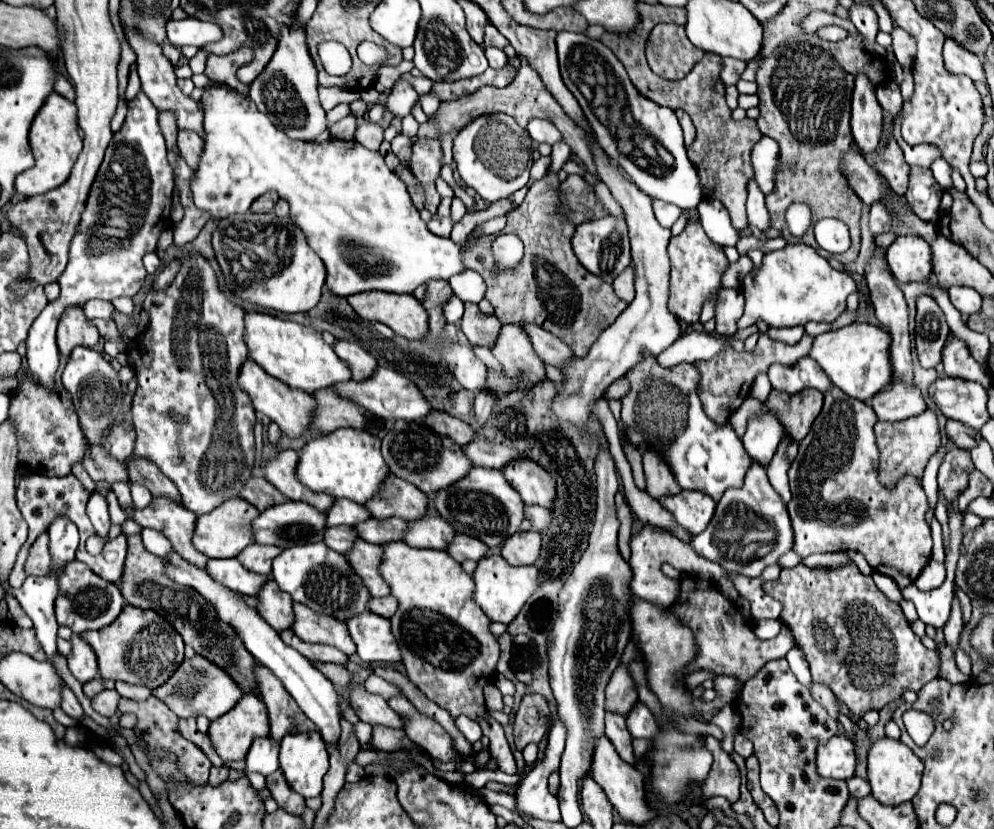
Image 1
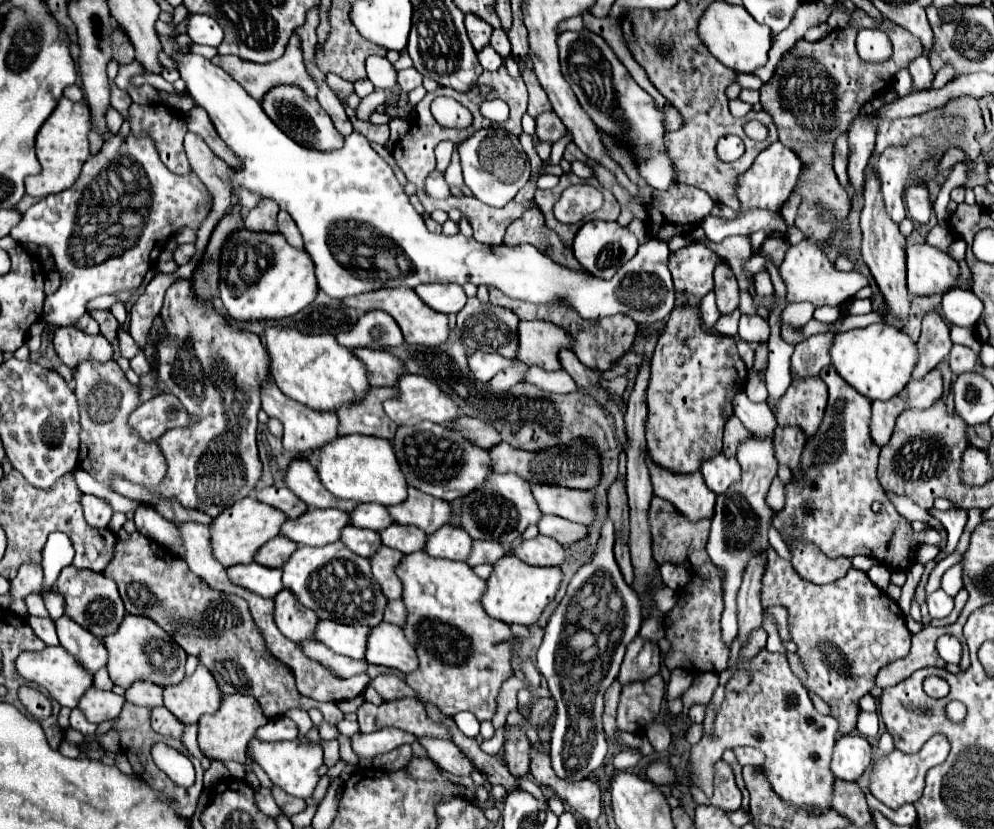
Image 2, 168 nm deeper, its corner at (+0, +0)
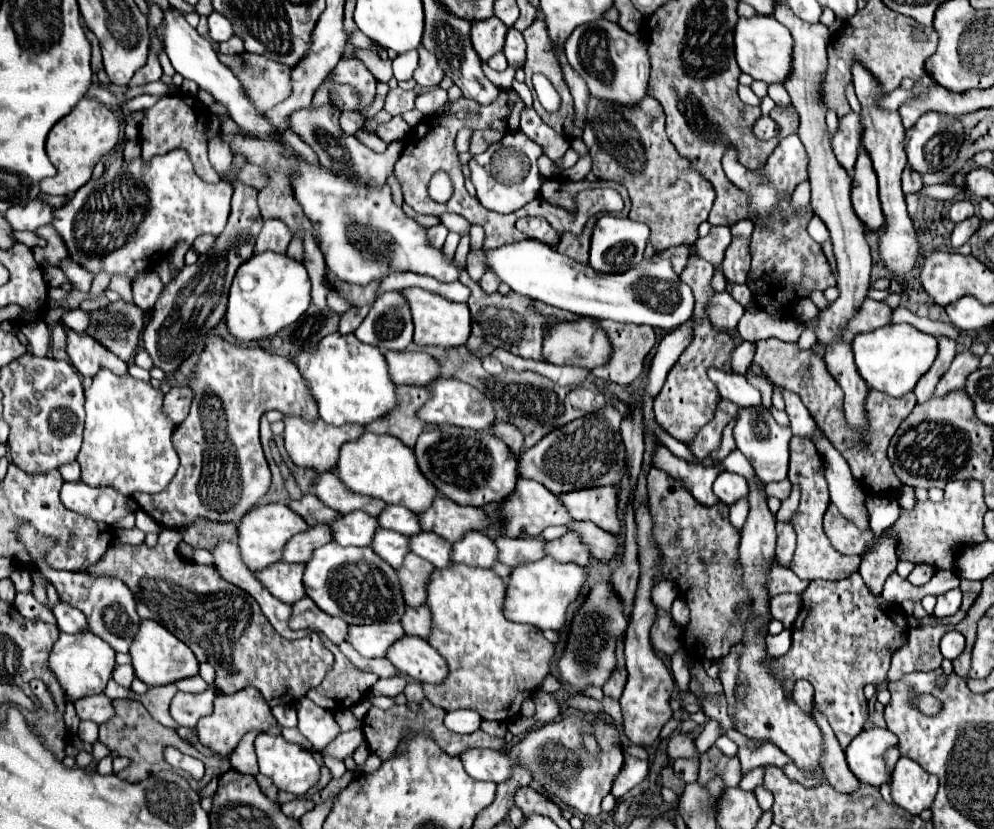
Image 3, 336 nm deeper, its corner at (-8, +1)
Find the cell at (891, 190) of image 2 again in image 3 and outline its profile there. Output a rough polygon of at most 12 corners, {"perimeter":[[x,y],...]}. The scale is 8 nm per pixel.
{"perimeter":[[930,112],[906,130],[920,174],[948,168],[964,142],[958,116]]}

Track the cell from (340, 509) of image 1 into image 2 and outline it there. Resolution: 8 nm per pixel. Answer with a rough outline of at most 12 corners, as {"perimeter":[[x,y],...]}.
{"perimeter":[[360,503],[350,511],[350,525],[382,531],[394,521],[386,507]]}

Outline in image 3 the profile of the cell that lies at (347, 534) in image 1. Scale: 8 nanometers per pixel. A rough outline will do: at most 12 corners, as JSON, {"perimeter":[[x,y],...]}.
{"perimeter":[[380,528],[372,550],[392,568],[402,566],[410,538]]}

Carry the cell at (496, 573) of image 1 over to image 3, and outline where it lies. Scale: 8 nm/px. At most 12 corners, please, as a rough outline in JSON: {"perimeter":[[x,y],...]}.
{"perimeter":[[546,556],[514,568],[506,618],[562,630],[588,570]]}

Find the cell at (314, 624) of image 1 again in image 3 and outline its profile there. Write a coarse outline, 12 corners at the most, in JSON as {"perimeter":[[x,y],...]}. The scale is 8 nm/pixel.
{"perimeter":[[400,622],[350,626],[348,642],[382,658],[404,638]]}

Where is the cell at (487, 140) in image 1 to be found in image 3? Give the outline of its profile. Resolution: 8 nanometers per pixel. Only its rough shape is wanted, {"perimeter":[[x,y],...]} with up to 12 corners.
{"perimeter":[[506,134],[468,162],[480,204],[516,212],[540,194],[542,146]]}

